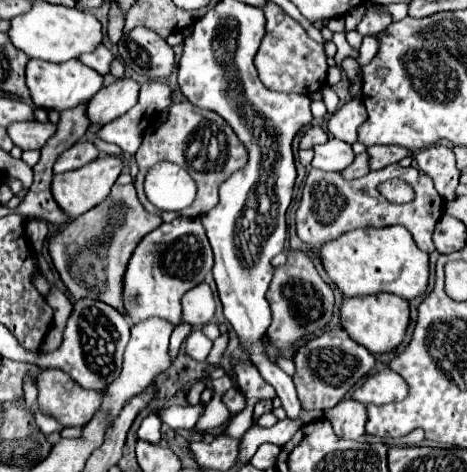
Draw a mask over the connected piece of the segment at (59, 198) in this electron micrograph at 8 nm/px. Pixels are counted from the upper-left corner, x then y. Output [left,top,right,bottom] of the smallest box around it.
[51,156,123,218]

